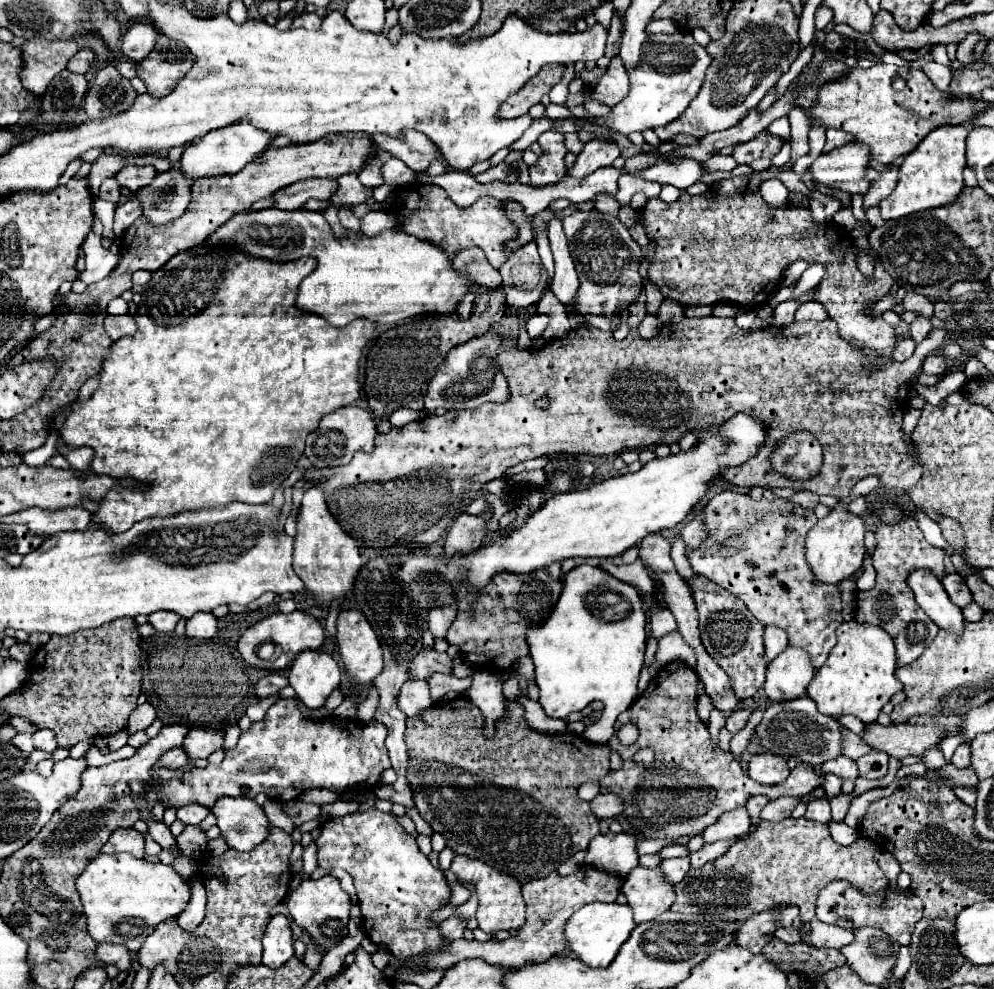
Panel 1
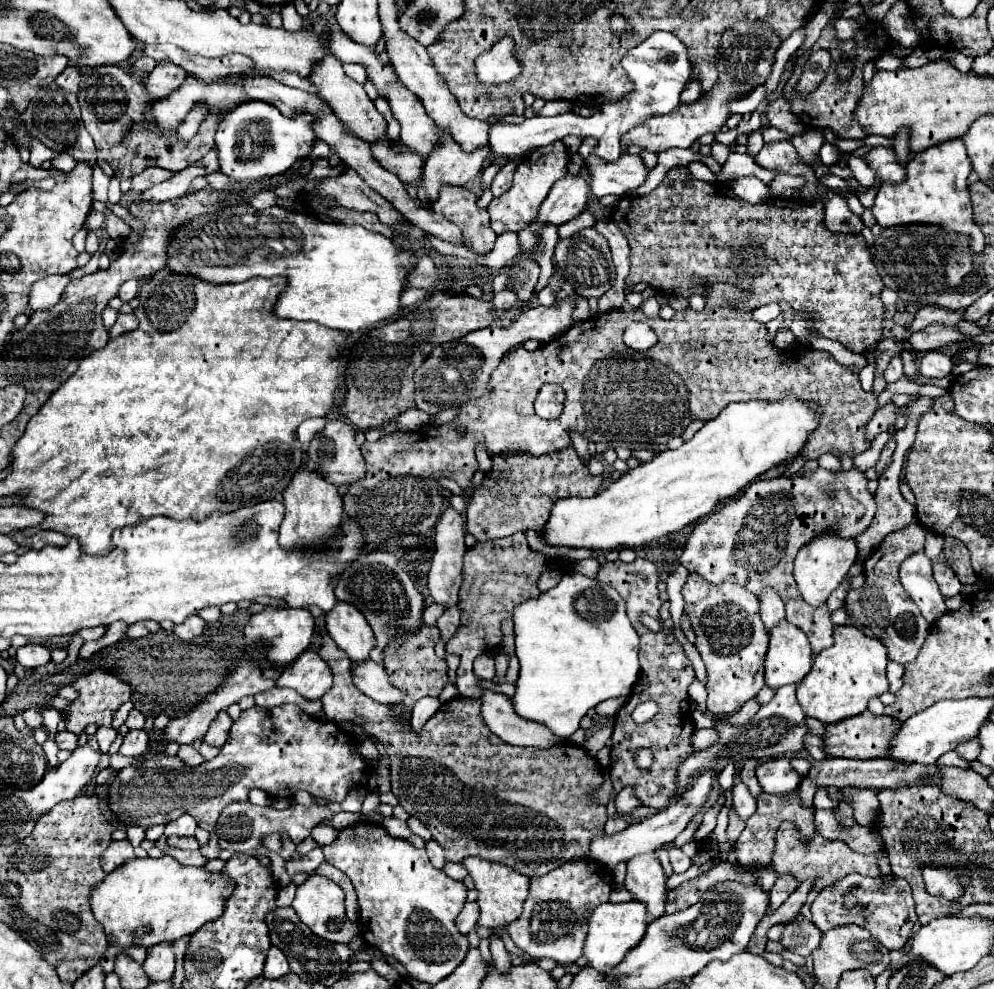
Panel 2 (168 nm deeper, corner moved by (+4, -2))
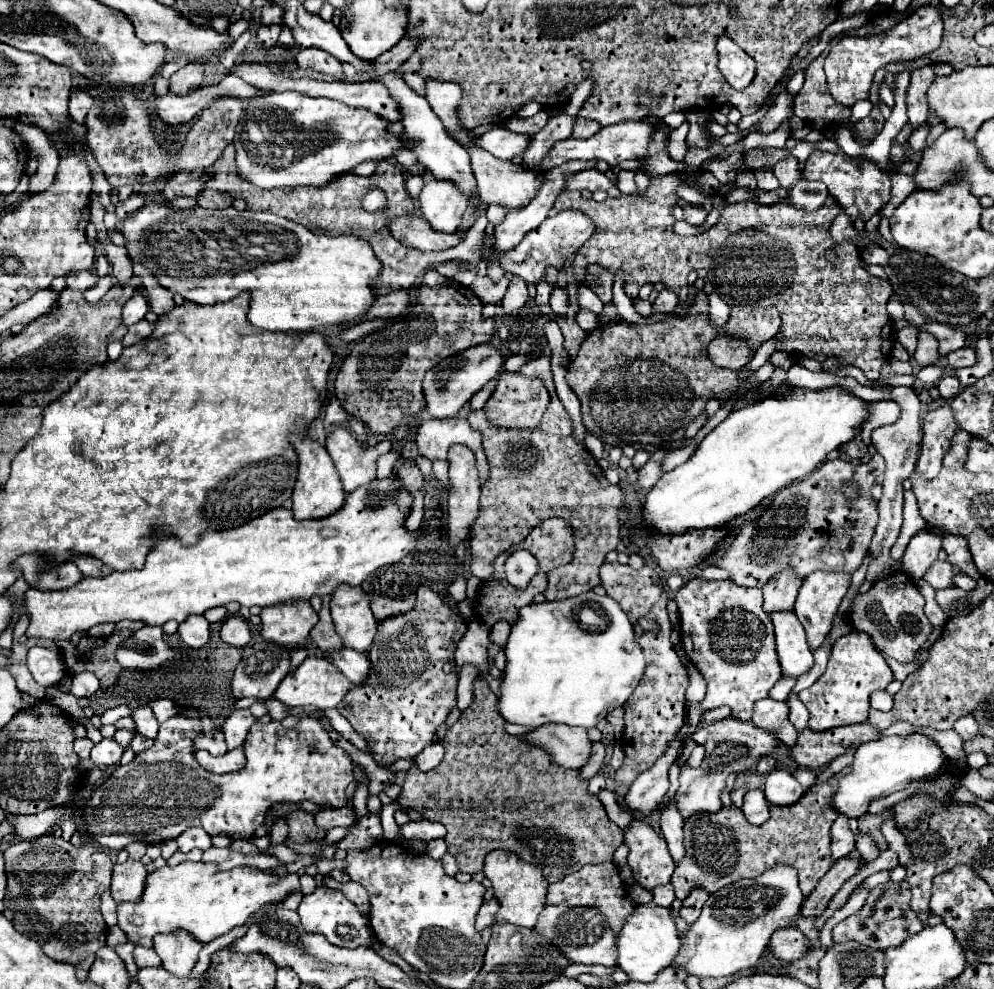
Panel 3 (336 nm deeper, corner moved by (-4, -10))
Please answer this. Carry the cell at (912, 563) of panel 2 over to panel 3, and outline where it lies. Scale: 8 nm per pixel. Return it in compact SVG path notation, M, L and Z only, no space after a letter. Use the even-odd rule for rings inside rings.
M924 530L920 534L916 534L908 548L906 554L902 558L902 568L908 576L912 576L914 580L922 580L926 570L938 560L938 552L942 548L942 538L940 534L932 532L932 530Z

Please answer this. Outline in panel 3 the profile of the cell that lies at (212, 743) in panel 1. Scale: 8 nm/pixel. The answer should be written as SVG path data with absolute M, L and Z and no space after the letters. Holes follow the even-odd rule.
M236 710L226 718L226 722L222 726L222 734L224 734L228 750L240 748L244 744L244 738L254 722L256 722L256 718L250 714L250 710Z

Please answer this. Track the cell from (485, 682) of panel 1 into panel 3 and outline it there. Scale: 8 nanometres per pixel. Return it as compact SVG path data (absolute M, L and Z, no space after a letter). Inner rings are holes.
M549 723L522 734L520 740L544 749L564 768L582 768L590 756L590 740L582 727Z

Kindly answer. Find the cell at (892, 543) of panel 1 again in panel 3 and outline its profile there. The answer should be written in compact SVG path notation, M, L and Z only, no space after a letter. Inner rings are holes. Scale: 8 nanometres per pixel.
M902 570L890 572L888 576L876 580L866 594L858 594L852 604L850 622L856 630L864 630L876 648L904 664L914 660L918 648L926 642L932 630L932 624L924 614L924 598L914 580Z

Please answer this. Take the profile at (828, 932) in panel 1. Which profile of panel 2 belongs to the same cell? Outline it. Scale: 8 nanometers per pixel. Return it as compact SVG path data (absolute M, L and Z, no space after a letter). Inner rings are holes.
M792 920L784 928L780 944L786 950L794 952L794 954L808 956L818 948L820 938L822 938L822 932L812 922L808 922L808 920Z

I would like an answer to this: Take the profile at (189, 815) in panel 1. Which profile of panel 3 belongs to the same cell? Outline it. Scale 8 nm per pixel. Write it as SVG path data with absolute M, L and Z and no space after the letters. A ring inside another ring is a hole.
M190 828L190 830L182 832L182 834L176 838L176 842L178 842L178 848L180 848L182 852L188 852L188 850L192 850L192 848L208 850L208 848L212 846L210 834L206 834L206 830L202 830L202 828Z

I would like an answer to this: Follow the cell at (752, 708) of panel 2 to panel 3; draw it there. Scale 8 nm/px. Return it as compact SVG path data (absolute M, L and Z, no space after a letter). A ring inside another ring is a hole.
M772 698L758 700L754 704L754 716L752 716L754 726L774 726L778 732L788 732L788 746L794 748L798 742L798 730L790 724L788 720L788 704L786 702L776 702Z

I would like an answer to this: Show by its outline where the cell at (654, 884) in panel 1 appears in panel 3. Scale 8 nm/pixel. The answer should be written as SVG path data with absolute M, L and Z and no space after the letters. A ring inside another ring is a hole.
M632 820L630 828L624 832L624 844L630 848L628 866L632 876L642 888L654 890L656 886L670 882L676 866L664 838L654 828L646 822Z

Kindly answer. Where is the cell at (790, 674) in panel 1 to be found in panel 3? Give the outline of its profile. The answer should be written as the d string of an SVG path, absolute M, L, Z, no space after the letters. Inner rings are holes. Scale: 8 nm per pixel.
M794 612L772 614L776 632L776 652L782 668L782 676L798 678L814 666L814 656L806 640L806 632Z

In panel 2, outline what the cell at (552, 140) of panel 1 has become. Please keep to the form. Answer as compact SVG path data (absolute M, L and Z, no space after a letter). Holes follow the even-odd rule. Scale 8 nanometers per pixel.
M560 142L550 144L550 146L542 146L542 148L534 150L532 154L528 154L526 158L522 158L520 166L516 168L512 188L508 192L504 192L502 196L494 198L488 206L492 230L496 234L504 234L508 230L516 232L516 230L528 226L532 222L534 214L538 212L538 206L542 204L542 200L550 192L550 186L554 186L554 182L558 182L558 178L566 176L566 164L568 164L568 150Z

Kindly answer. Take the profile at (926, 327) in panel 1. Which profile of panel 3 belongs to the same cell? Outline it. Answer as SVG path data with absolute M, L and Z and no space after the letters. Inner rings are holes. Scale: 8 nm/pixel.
M928 322L924 326L926 332L934 334L934 338L938 340L938 354L940 356L948 356L950 352L958 350L958 348L964 348L966 342L970 344L972 342L972 336L954 328L954 326L942 326L940 322Z

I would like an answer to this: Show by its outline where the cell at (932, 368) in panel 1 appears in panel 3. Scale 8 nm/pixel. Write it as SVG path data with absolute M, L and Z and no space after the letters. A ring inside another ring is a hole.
M944 374L940 380L938 380L938 390L940 390L940 396L942 398L954 398L958 392L960 392L960 382L956 376L952 374Z

